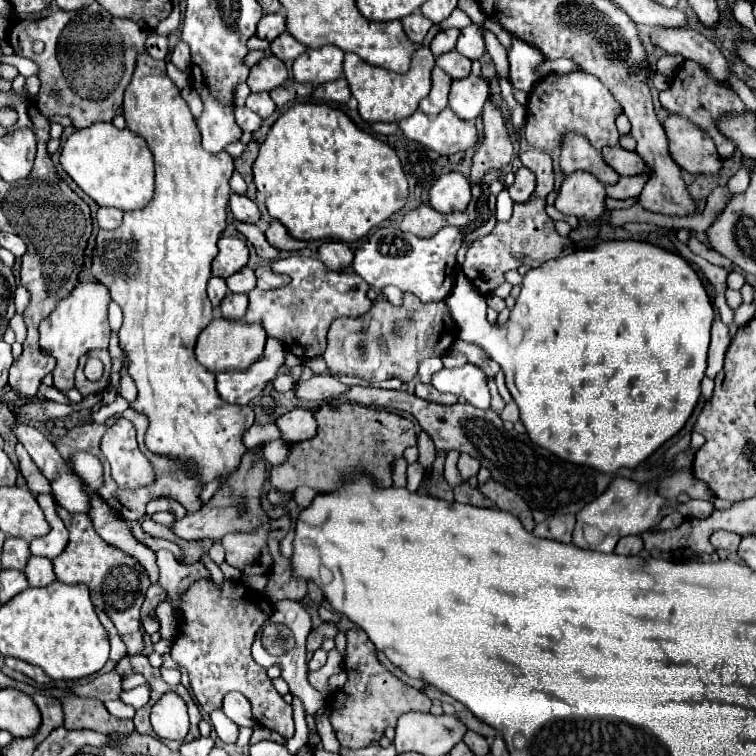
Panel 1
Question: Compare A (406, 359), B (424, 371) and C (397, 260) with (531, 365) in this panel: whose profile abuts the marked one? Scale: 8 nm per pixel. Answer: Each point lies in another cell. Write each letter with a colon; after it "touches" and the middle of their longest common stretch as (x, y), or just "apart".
A: touches (447, 307)
B: apart
C: touches (453, 285)

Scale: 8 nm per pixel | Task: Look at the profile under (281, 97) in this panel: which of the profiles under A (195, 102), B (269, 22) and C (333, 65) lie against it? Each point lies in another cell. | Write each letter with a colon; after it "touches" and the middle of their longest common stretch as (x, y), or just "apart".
A: apart
B: apart
C: touches (301, 82)

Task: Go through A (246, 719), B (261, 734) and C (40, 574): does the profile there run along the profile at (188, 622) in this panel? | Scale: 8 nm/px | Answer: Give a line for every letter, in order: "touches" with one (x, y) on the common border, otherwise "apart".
A: touches (245, 698)
B: touches (272, 729)
C: apart

